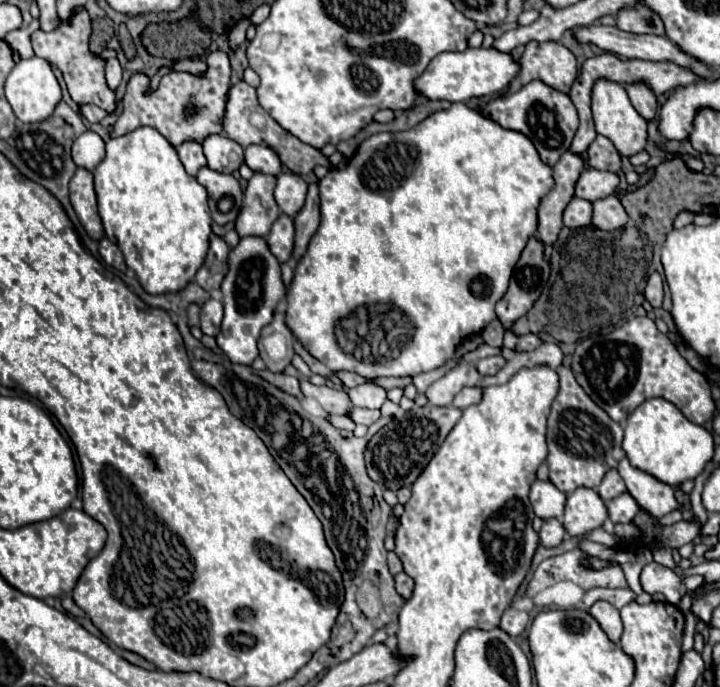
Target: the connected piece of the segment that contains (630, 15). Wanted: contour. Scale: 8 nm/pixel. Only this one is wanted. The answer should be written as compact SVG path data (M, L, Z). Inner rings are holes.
M645 6L619 10L617 12L617 26L621 30L633 32L633 34L665 34L661 18Z

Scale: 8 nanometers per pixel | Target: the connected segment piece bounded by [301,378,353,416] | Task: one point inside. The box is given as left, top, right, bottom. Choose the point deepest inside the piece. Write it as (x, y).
(332, 401)

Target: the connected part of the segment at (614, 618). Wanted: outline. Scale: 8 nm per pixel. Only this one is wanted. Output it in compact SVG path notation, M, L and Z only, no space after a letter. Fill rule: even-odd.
M595 602L589 614L599 622L599 626L609 636L609 640L619 644L621 634L623 634L623 620L619 616L619 610L613 608L609 602Z

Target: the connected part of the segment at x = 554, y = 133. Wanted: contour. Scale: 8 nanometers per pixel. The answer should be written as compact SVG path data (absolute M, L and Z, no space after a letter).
M533 80L527 86L523 86L519 92L507 96L507 98L495 98L483 106L483 112L491 116L495 122L499 122L503 128L523 132L537 148L541 160L547 166L555 166L559 156L571 146L571 140L579 128L579 118L573 102L567 94L557 92L549 88L547 84Z

